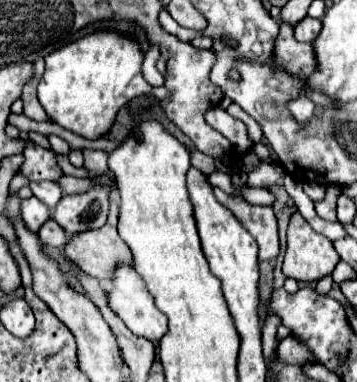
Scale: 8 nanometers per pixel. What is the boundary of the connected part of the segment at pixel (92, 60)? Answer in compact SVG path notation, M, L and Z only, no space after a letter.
M97 30L57 48L45 56L45 74L39 82L39 102L55 124L97 140L113 124L121 106L131 98L152 94L159 100L169 97L165 86L149 86L141 74L143 50L135 38L113 30Z

